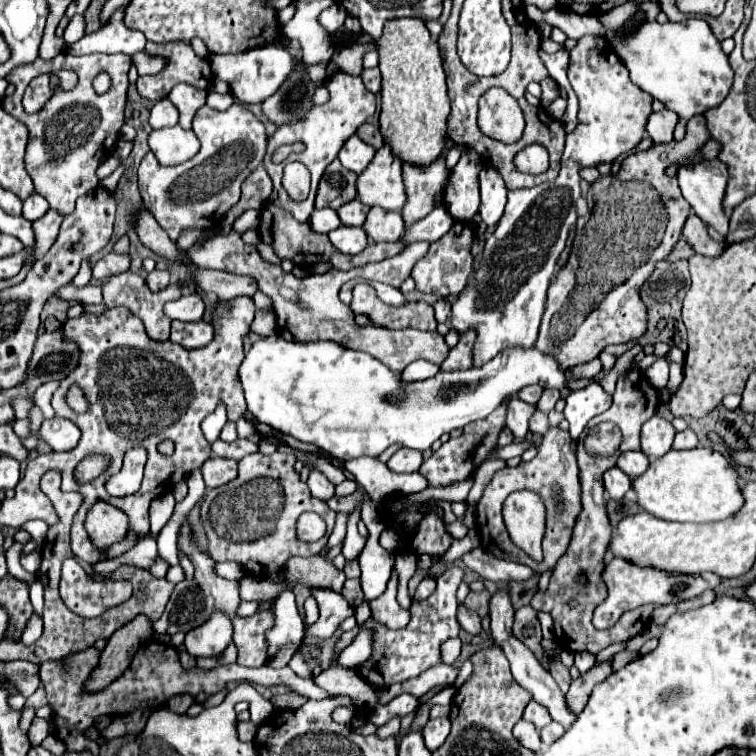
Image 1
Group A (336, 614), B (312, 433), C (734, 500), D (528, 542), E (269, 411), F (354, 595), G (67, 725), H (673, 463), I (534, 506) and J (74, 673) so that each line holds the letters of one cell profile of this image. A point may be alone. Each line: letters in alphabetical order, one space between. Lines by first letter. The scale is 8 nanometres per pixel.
A
B E
C H
D I
F
G J

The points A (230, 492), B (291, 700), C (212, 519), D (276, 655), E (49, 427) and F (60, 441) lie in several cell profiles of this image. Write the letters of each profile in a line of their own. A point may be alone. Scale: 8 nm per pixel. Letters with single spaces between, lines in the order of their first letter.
A C
B
D
E F

